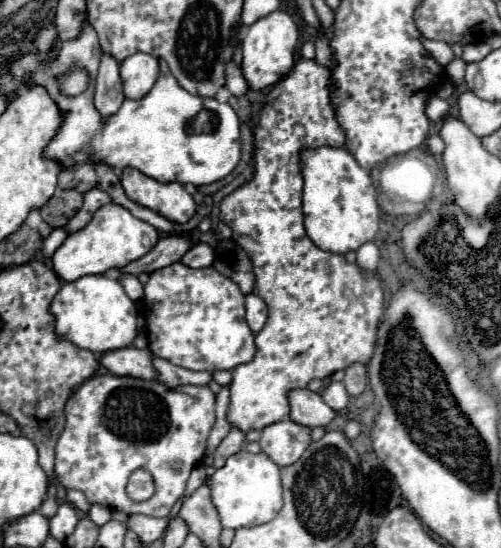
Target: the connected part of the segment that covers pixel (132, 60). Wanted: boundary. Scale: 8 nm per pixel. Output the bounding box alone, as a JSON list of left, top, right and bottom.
[120,54,160,100]

